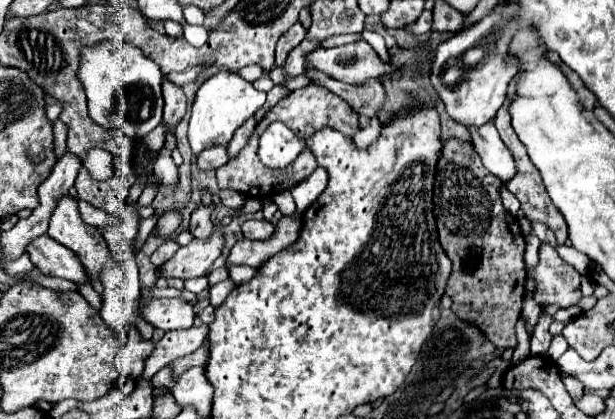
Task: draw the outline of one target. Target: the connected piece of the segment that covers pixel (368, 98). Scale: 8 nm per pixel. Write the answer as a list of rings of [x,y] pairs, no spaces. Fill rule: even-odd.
[[[317,71],[315,73],[307,73],[317,85],[323,85],[327,87],[329,91],[333,91],[335,95],[339,95],[341,99],[345,99],[359,115],[365,115],[369,119],[377,117],[379,111],[383,109],[385,105],[385,89],[381,85],[381,81],[365,81],[365,83],[359,83],[359,85],[345,85],[341,81],[335,81],[331,77],[327,77],[325,73]]]

